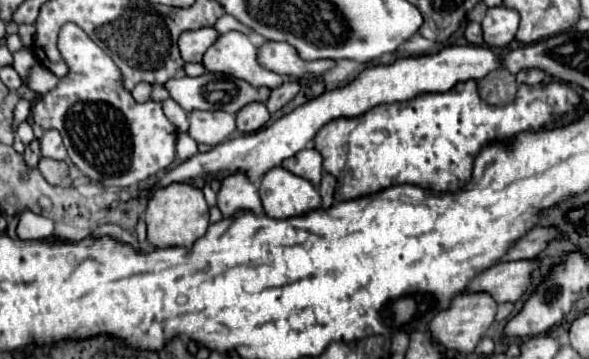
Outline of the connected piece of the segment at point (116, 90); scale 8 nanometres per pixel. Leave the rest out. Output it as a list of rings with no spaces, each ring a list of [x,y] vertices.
[[[77,24],[61,28],[59,52],[69,64],[69,74],[33,104],[35,124],[43,130],[59,130],[71,162],[91,180],[103,182],[105,188],[131,188],[163,172],[177,158],[177,130],[163,114],[161,104],[135,102],[123,88],[115,62]]]

